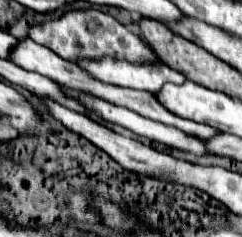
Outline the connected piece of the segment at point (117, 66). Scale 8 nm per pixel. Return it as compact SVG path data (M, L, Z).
M101 59L101 61L77 61L77 65L85 67L91 75L105 83L141 89L149 93L157 93L163 83L183 83L187 77L179 71L173 71L165 63L145 63L133 65L127 61L115 59Z

